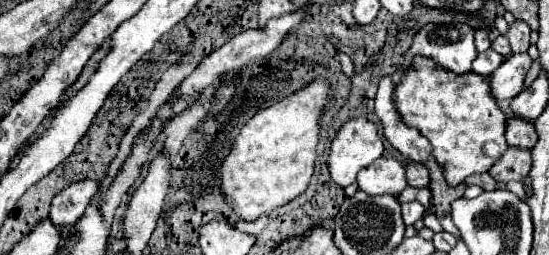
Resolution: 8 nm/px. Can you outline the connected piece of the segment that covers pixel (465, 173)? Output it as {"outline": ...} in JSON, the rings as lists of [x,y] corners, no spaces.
{"outline":[[[416,57],[412,63],[412,69],[402,75],[402,81],[394,91],[394,103],[396,103],[404,123],[408,123],[410,127],[416,127],[424,137],[430,139],[436,161],[446,169],[444,177],[446,177],[448,185],[458,185],[470,175],[490,171],[490,167],[508,149],[506,135],[504,135],[506,115],[498,107],[496,99],[492,97],[490,83],[484,75],[476,75],[472,71],[464,73],[464,75],[456,75],[456,73],[440,67],[438,63],[432,63],[432,59]]]}

